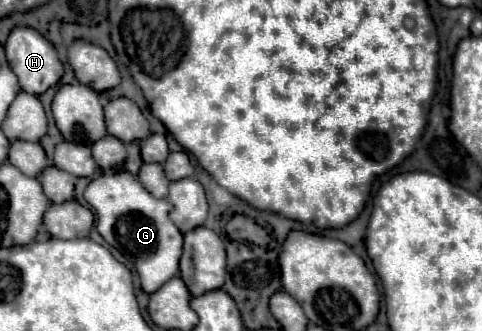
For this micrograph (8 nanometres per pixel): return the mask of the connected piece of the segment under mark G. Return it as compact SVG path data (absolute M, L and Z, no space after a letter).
M126 170L94 178L88 184L84 198L96 214L96 230L100 232L100 236L134 262L144 292L156 292L162 284L166 284L166 280L178 274L178 262L182 256L182 234L168 218L168 200L150 196L150 192L142 188L138 178Z

